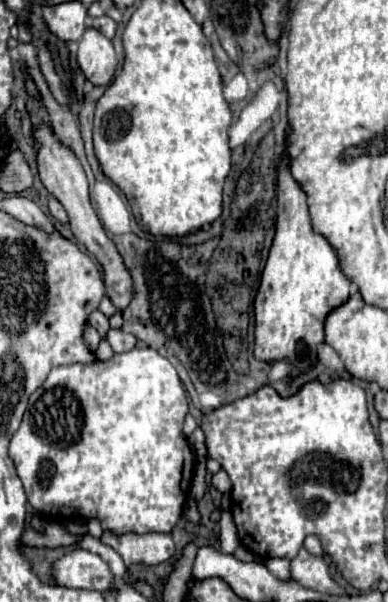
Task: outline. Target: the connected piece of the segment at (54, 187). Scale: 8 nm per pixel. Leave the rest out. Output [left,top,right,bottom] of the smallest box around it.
[36,125,134,311]

